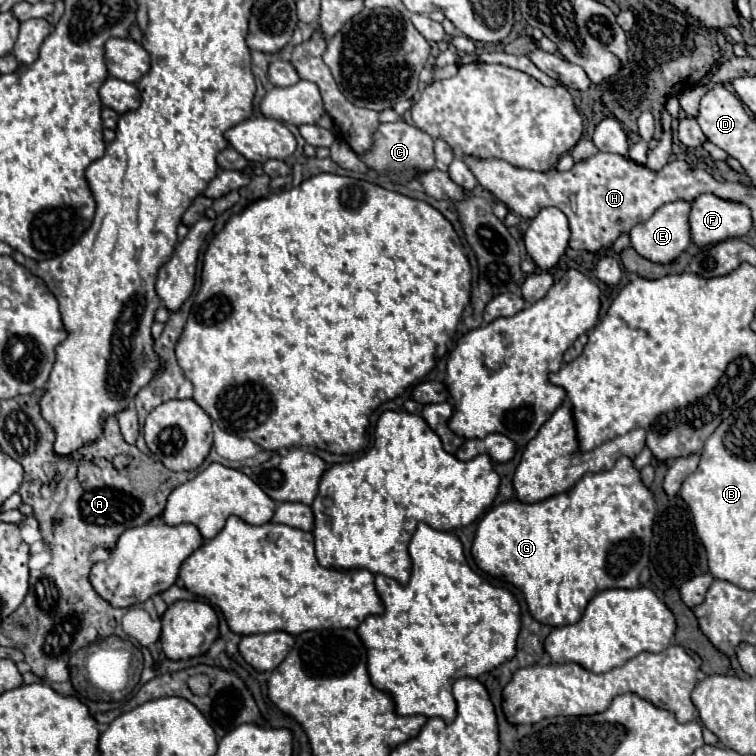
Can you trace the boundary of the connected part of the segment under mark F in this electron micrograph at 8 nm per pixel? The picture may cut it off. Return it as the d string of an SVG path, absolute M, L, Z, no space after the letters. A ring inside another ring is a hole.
M701 194L689 214L689 232L693 244L711 246L729 238L741 238L751 228L751 210L743 204L721 200L713 194Z

